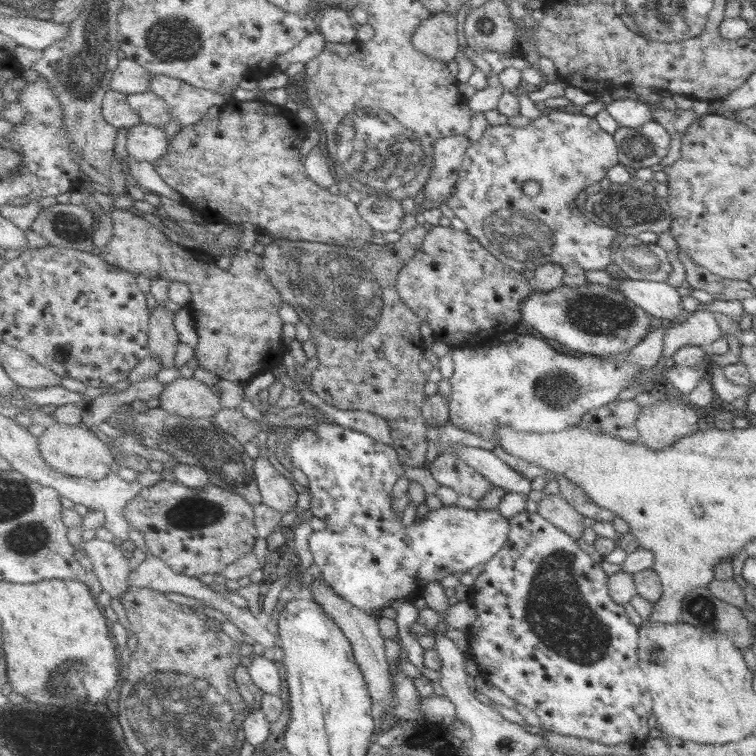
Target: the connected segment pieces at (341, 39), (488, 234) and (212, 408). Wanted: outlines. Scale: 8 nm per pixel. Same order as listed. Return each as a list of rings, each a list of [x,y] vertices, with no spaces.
[[[324,4],[324,14],[320,22],[320,32],[332,43],[354,43],[359,38],[359,30],[354,28],[355,21],[344,8],[334,4]]]
[[[555,109],[547,116],[534,119],[529,127],[516,127],[515,125],[490,125],[487,128],[482,140],[468,149],[463,169],[461,170],[460,180],[457,182],[457,188],[449,202],[449,207],[453,212],[467,225],[467,230],[472,233],[488,250],[495,253],[506,264],[512,266],[516,270],[523,272],[528,279],[535,278],[535,270],[543,267],[544,264],[561,264],[567,267],[569,264],[579,264],[586,270],[602,270],[609,268],[614,262],[614,249],[612,246],[616,244],[615,240],[621,240],[622,234],[616,228],[610,228],[608,225],[598,226],[596,222],[590,221],[588,218],[582,218],[575,212],[576,200],[580,196],[580,192],[586,191],[588,186],[602,182],[604,178],[609,176],[610,169],[620,164],[621,147],[615,139],[615,135],[602,128],[596,117],[590,117],[582,114],[574,114],[563,112],[561,109]]]
[[[180,377],[168,385],[161,396],[161,407],[184,418],[213,418],[224,409],[215,388],[206,386],[195,377]]]

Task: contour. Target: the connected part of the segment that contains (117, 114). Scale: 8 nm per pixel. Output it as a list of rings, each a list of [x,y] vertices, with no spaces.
[[[112,88],[104,96],[104,116],[112,126],[119,130],[122,128],[130,129],[143,123],[140,113],[134,110],[128,102],[128,95],[112,90]]]

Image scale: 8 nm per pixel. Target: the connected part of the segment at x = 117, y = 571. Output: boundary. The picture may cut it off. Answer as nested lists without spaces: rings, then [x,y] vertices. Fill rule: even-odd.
[[[100,538],[83,542],[80,548],[92,559],[94,571],[106,592],[123,602],[124,595],[132,588],[129,586],[129,578],[134,571],[124,549],[118,546],[117,541],[106,542]]]

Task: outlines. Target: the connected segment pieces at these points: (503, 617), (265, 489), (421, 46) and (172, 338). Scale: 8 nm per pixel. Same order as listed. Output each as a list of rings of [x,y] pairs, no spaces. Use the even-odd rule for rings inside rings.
[[[538,511],[521,512],[514,515],[514,518],[510,518],[510,520],[510,539],[506,547],[486,564],[485,571],[476,579],[471,589],[470,601],[476,607],[479,617],[472,626],[474,629],[472,636],[470,636],[469,655],[475,659],[486,682],[492,683],[518,703],[536,711],[548,730],[566,736],[589,738],[610,746],[629,743],[634,748],[639,749],[646,742],[646,738],[649,738],[650,726],[646,720],[652,716],[654,701],[650,696],[650,686],[647,684],[644,672],[638,664],[638,627],[626,618],[624,608],[611,595],[611,588],[609,587],[611,576],[604,572],[601,562],[596,562],[588,552],[585,552],[584,548],[570,533],[566,533],[554,525]]]
[[[260,455],[255,462],[253,476],[263,494],[263,502],[285,513],[294,510],[300,500],[294,483],[286,478],[269,458]]]
[[[441,12],[424,21],[414,35],[414,46],[418,52],[428,54],[432,60],[448,64],[460,51],[460,32],[456,13]]]
[[[158,305],[151,318],[151,347],[165,364],[166,368],[177,367],[176,356],[180,346],[180,334],[174,326],[176,316],[167,306]]]

